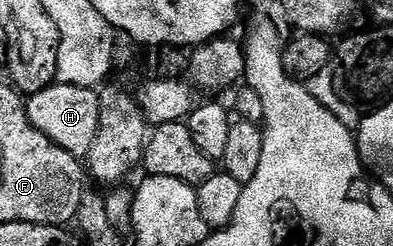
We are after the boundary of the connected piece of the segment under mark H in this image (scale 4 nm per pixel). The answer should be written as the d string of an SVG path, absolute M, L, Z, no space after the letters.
M53 83L27 98L28 122L58 147L70 151L78 159L87 158L98 135L101 94L95 88L66 86Z

